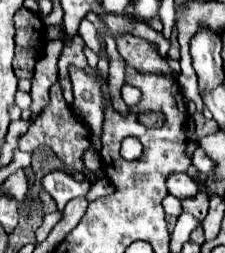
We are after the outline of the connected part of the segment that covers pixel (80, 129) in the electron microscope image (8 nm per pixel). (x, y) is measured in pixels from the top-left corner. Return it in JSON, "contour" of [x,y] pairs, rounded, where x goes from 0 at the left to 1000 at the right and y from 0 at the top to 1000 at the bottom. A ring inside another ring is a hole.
{"contour":[[[240,332],[222,348],[222,403],[213,419],[187,435],[187,451],[133,490],[124,522],[89,545],[89,593],[107,601],[151,601],[178,577],[213,577],[231,585],[231,601],[311,664],[329,672],[373,672],[373,640],[364,617],[382,601],[382,585],[400,585],[400,545],[409,530],[391,522],[391,498],[373,498],[364,474],[347,474],[347,458],[320,443],[320,427],[293,411],[284,379],[276,379],[276,348],[267,332]]]}

